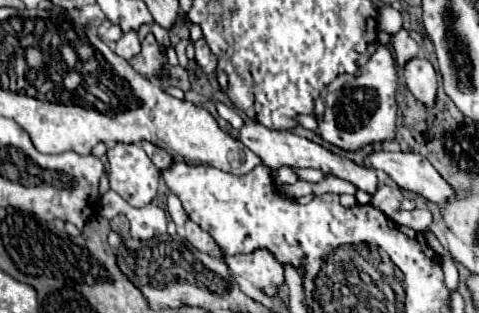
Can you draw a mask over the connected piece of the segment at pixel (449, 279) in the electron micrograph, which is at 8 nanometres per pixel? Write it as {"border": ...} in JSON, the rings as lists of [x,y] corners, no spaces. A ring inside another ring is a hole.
{"border":[[[442,257],[444,261],[444,283],[450,293],[458,291],[458,269],[450,257]]]}

